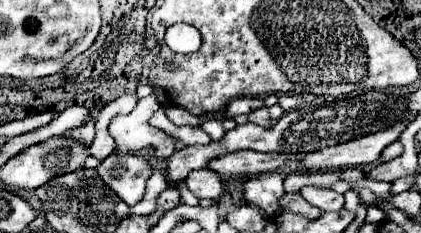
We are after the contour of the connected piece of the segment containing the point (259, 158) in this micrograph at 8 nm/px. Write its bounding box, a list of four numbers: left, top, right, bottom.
[209,151,293,177]

